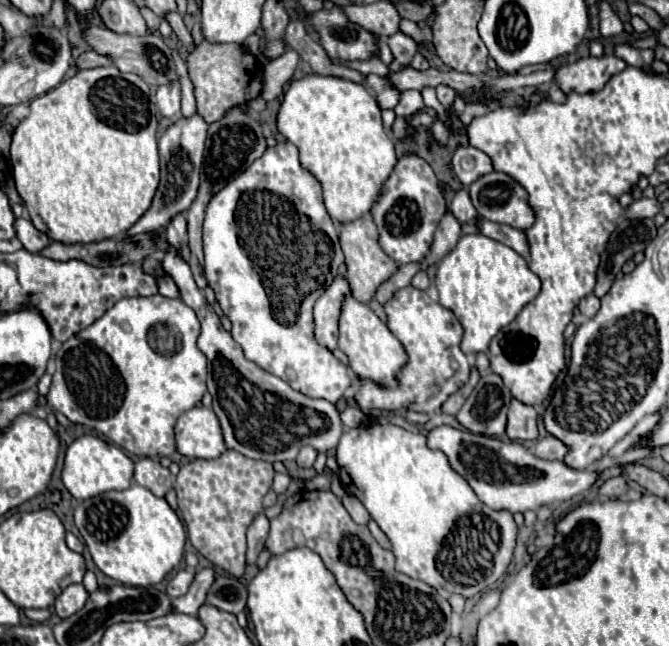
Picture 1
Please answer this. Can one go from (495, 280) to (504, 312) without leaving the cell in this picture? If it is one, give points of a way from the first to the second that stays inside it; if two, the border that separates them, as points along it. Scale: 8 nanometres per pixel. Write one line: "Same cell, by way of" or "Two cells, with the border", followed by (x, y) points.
Same cell, by way of (492, 299)

